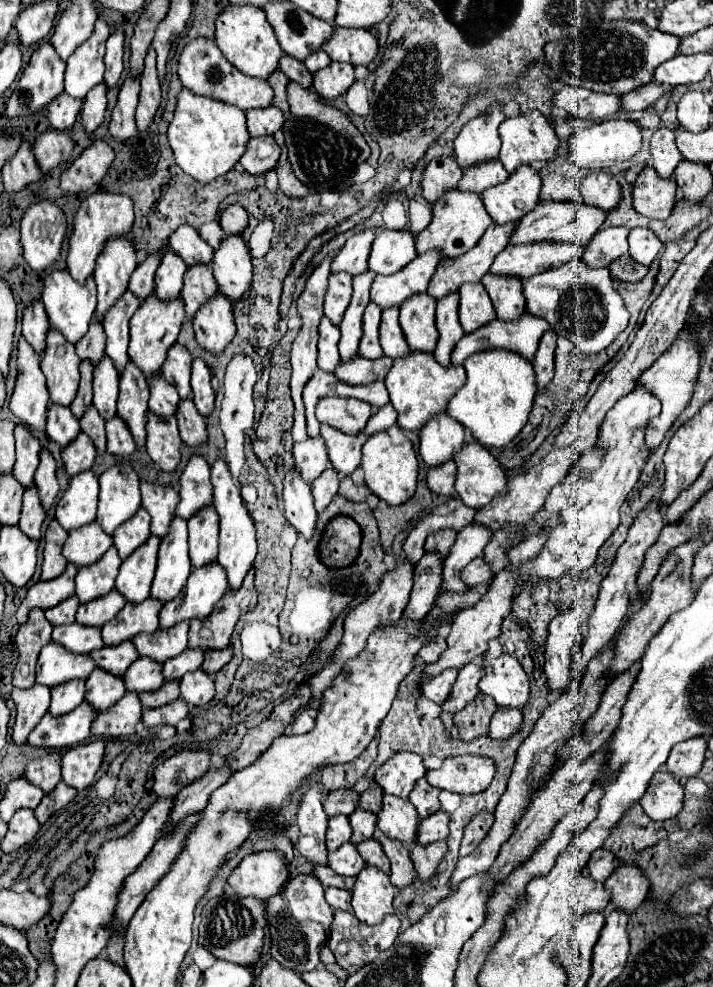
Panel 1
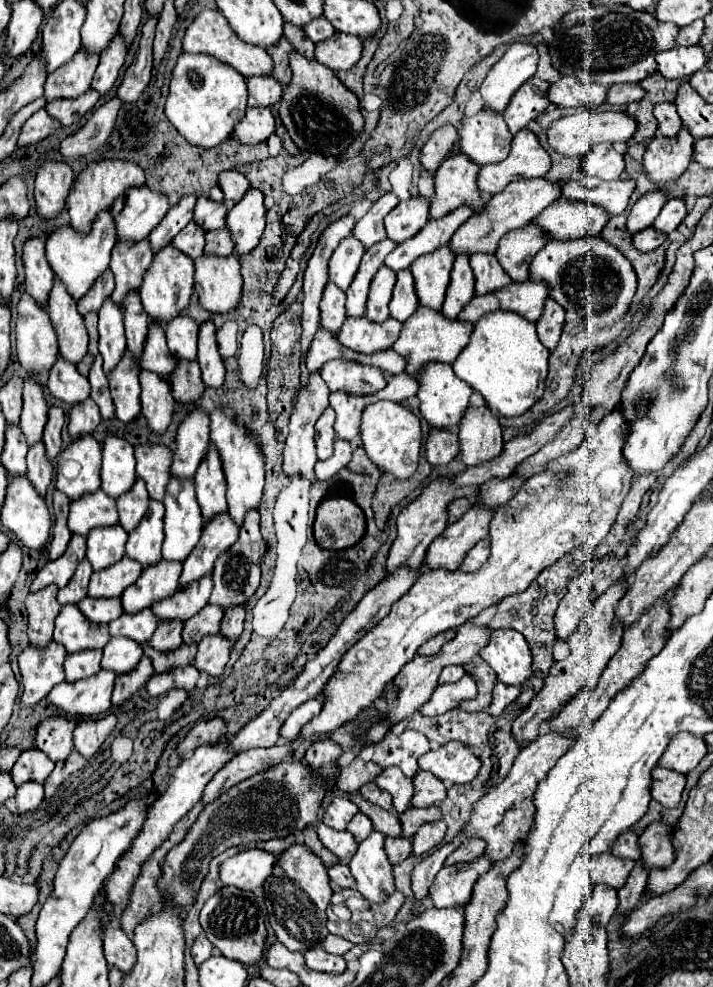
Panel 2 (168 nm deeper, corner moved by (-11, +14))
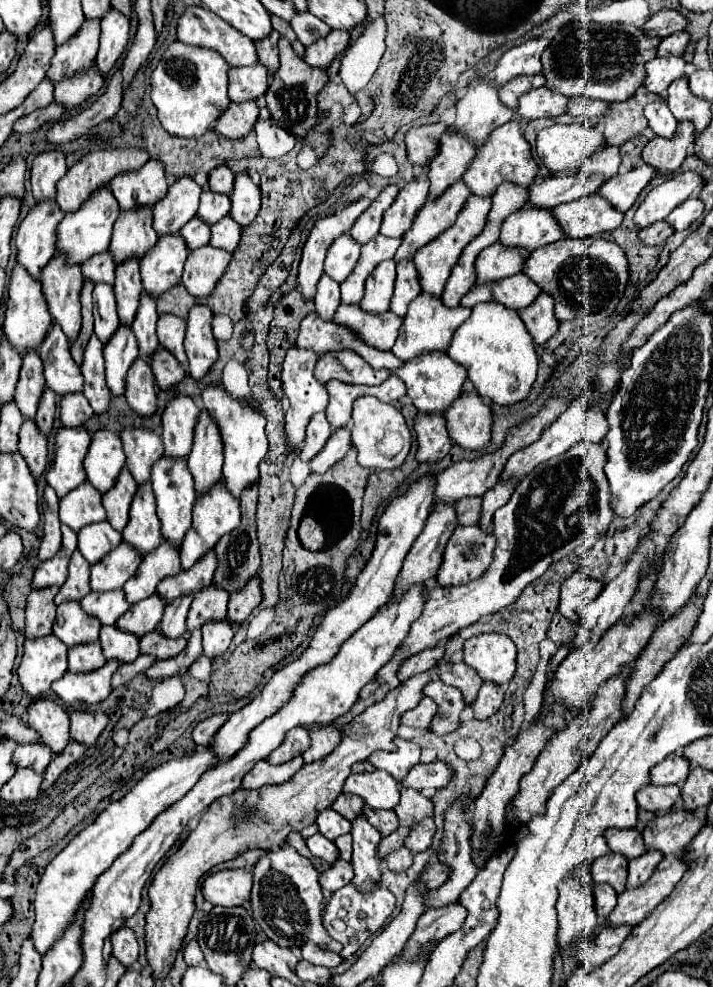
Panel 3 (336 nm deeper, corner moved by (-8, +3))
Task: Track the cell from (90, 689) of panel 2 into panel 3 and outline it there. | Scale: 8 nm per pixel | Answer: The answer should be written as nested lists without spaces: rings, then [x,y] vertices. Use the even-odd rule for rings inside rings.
[[[112,661],[90,675],[88,673],[72,675],[66,671],[64,677],[60,677],[60,681],[56,681],[56,685],[52,685],[52,691],[58,695],[58,699],[68,709],[94,707],[110,695],[110,691],[112,691],[110,681],[112,681],[112,675],[116,669],[118,669],[118,665],[116,665],[116,661]]]

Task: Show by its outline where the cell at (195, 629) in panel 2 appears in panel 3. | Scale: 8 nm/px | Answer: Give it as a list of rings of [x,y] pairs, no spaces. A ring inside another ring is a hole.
[[[214,585],[204,589],[204,593],[200,593],[200,597],[194,597],[190,605],[188,631],[192,633],[194,629],[200,629],[210,621],[224,621],[226,603],[228,603],[228,593],[220,593],[220,589],[216,589]]]

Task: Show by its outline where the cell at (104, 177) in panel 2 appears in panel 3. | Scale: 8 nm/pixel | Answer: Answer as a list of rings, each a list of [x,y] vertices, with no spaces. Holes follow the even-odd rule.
[[[98,149],[98,151],[92,151],[90,155],[84,155],[74,167],[70,167],[68,173],[64,175],[64,179],[60,179],[56,203],[60,205],[60,209],[64,213],[76,213],[90,199],[90,195],[94,191],[108,187],[116,175],[138,171],[146,163],[148,163],[148,153],[144,153],[142,149]]]

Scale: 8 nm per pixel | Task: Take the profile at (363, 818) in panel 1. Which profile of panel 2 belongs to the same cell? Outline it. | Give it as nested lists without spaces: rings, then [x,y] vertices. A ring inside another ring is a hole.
[[[357,812],[357,814],[353,816],[353,820],[349,822],[347,830],[353,834],[353,838],[355,838],[357,842],[363,842],[363,838],[367,838],[367,836],[371,834],[373,826],[371,826],[371,820],[369,820],[365,814]]]

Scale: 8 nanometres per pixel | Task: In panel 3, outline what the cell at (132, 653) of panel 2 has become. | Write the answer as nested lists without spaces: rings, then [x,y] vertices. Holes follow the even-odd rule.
[[[114,625],[102,627],[100,645],[106,661],[118,661],[120,665],[130,663],[140,655],[138,639],[130,633],[120,633],[120,629],[116,629]]]

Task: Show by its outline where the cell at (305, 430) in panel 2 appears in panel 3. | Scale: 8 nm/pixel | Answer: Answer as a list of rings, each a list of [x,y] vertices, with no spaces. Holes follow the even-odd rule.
[[[296,345],[286,353],[282,365],[282,391],[286,399],[286,445],[290,451],[300,451],[306,439],[306,427],[314,413],[320,413],[328,405],[328,391],[314,377],[314,365],[318,357],[310,349],[296,349]]]

